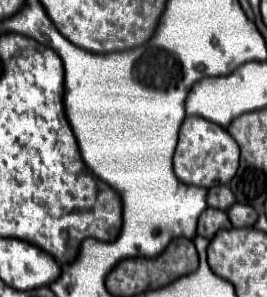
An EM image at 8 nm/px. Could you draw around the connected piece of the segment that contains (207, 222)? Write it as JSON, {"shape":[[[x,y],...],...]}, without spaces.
{"shape":[[[206,208],[200,214],[200,218],[198,218],[198,236],[204,236],[204,238],[212,240],[212,236],[222,228],[232,228],[226,212],[216,210],[216,208]]]}

